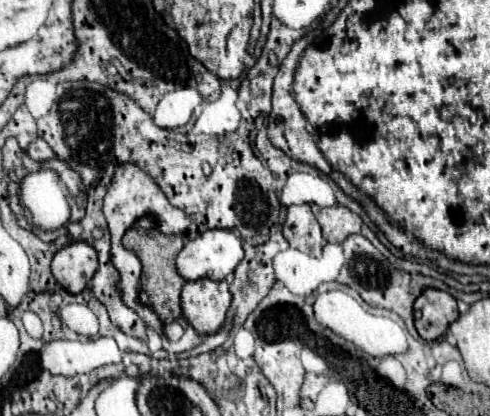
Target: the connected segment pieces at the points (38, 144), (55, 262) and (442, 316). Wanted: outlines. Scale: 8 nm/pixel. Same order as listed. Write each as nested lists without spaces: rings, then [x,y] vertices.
[[[36,139],[34,143],[30,143],[30,147],[28,147],[26,153],[30,155],[30,159],[34,159],[34,161],[38,161],[38,163],[50,161],[50,159],[56,157],[54,151],[50,149],[50,145],[48,145],[44,139]]]
[[[72,241],[64,249],[60,249],[52,259],[52,275],[72,295],[88,289],[96,269],[96,249],[84,241]]]
[[[424,289],[414,303],[414,321],[422,339],[436,341],[458,319],[456,299],[438,289]]]

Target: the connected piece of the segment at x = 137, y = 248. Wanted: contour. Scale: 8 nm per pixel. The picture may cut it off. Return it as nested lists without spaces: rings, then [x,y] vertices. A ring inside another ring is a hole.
[[[130,229],[130,231],[126,231],[122,245],[126,249],[130,249],[132,253],[136,253],[136,257],[142,263],[142,287],[144,287],[144,293],[150,297],[150,307],[154,309],[154,313],[160,317],[160,321],[164,325],[178,321],[182,317],[180,291],[184,285],[184,279],[176,271],[176,255],[184,247],[182,237],[180,235],[164,235],[158,229],[150,229],[150,231]]]

